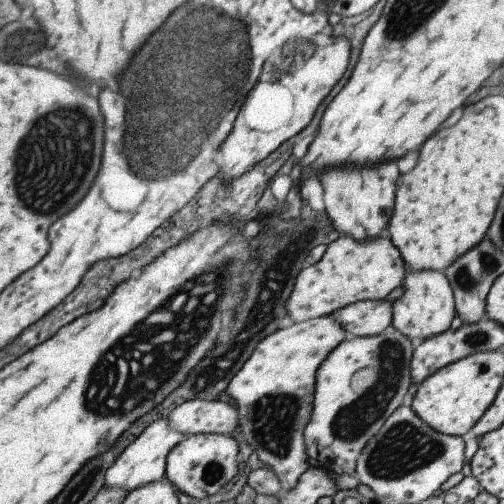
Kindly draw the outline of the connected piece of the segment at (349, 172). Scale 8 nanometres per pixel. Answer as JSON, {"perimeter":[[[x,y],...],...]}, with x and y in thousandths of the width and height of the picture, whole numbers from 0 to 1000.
{"perimeter":[[[756,321],[708,333],[653,333],[633,345],[641,365],[645,425],[675,464],[698,468],[706,478],[752,466],[780,425],[784,401],[784,321]]]}

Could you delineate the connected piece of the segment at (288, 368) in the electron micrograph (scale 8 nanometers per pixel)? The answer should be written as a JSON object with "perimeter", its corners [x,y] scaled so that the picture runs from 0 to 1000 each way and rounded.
{"perimeter":[[[641,625],[595,641],[577,643],[571,651],[550,653],[516,675],[448,766],[448,780],[478,813],[474,853],[482,873],[506,893],[512,911],[536,925],[554,950],[558,974],[573,976],[587,966],[591,948],[609,933],[611,917],[603,891],[601,851],[613,837],[623,750],[629,728],[645,708],[688,669],[683,651],[663,631]]]}

